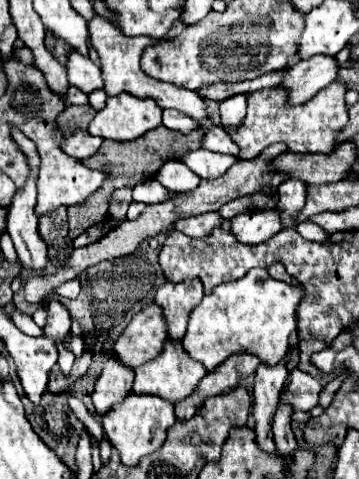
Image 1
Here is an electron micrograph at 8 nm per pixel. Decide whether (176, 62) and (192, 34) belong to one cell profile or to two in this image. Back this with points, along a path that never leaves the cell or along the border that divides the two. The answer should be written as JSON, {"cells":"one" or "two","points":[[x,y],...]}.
{"cells":"one","points":[[184,49]]}

